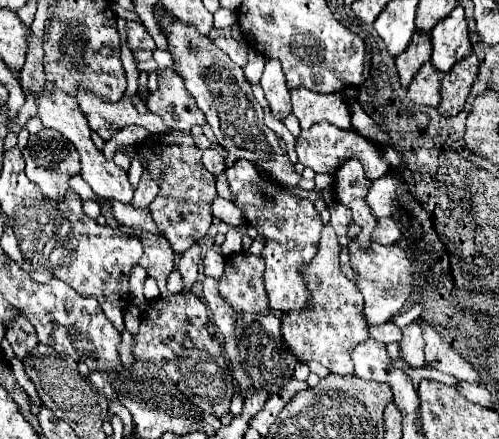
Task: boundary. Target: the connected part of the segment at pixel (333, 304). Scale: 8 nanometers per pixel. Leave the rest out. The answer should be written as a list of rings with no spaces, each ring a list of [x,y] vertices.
[[[325,224],[321,232],[321,248],[317,256],[309,262],[303,270],[307,288],[311,292],[311,304],[305,312],[287,312],[281,316],[281,332],[285,342],[289,344],[291,352],[301,360],[317,360],[319,364],[327,366],[333,374],[351,374],[353,372],[353,358],[351,350],[369,340],[369,324],[361,316],[361,292],[357,286],[343,276],[339,266],[341,246],[337,244],[337,236],[329,224]]]

